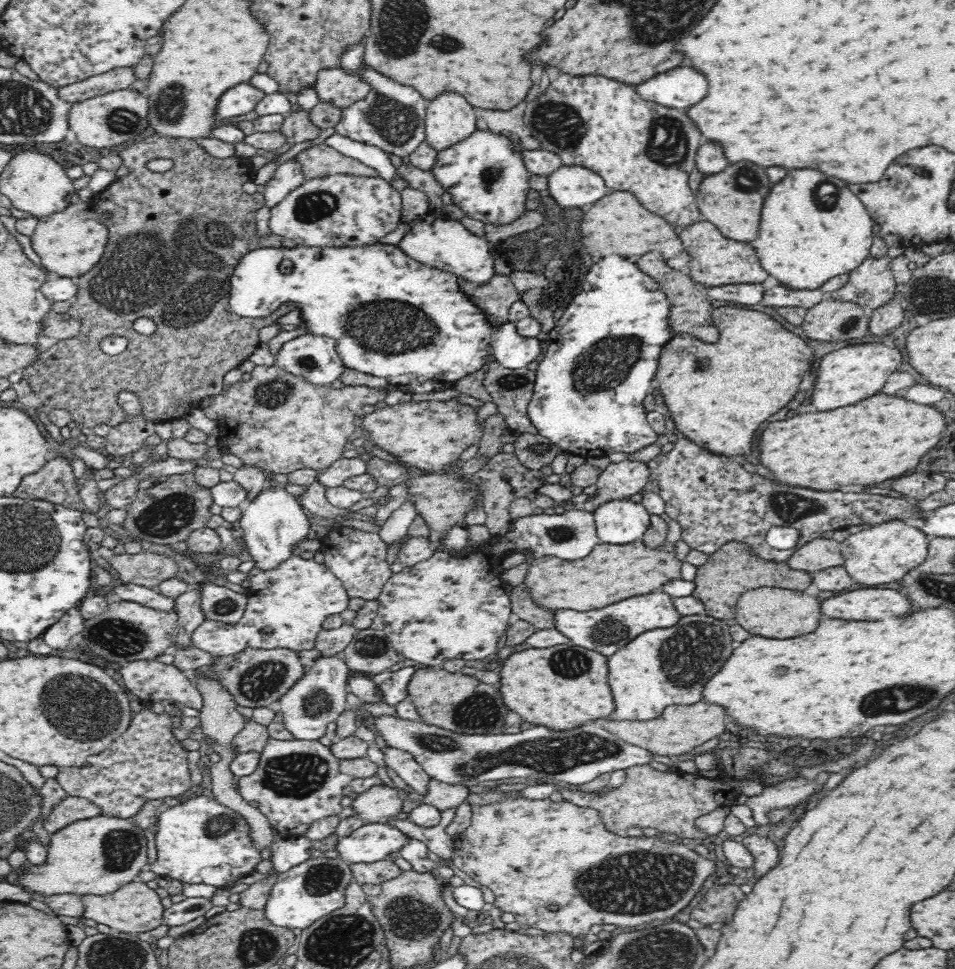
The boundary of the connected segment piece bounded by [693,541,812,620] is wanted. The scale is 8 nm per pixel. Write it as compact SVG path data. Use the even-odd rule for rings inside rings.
M732 541L723 544L709 559L697 566L693 595L705 604L705 614L718 620L734 618L738 598L747 590L772 586L772 588L788 588L788 590L806 590L812 582L810 574L806 571L790 568L784 564L772 564L760 558L752 547L746 543Z

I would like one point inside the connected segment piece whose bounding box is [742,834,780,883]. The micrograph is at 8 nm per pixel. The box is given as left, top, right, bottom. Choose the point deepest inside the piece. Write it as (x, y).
(765, 853)

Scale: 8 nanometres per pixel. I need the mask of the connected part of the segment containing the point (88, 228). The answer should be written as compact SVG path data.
M79 201L62 212L38 218L34 234L29 237L31 246L40 257L43 268L55 272L62 278L75 280L98 264L106 248L108 230L106 225L98 221L98 215L92 211L90 204Z

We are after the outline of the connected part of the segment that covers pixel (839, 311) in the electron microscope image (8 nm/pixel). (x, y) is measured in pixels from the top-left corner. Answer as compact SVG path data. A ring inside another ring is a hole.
M826 300L807 310L801 328L812 340L848 342L869 334L870 313L858 304Z

